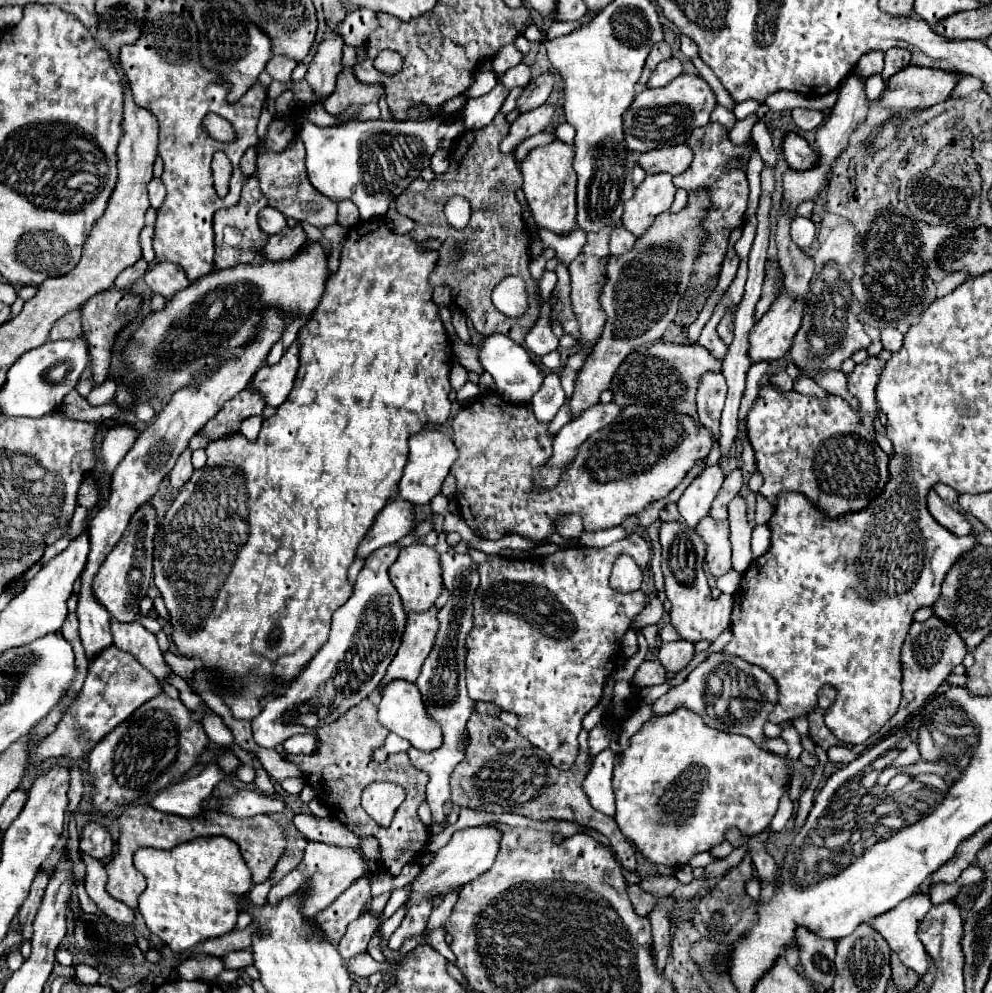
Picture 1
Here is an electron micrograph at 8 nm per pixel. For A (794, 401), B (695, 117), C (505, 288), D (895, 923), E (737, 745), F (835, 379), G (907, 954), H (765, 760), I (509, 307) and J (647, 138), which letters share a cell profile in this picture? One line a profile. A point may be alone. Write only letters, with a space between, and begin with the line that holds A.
A
B J
C I
D G
E H
F

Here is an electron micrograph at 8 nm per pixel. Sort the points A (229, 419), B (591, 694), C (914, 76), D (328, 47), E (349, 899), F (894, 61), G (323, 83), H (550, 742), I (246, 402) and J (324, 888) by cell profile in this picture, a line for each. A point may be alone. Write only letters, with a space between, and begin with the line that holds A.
A I
B H
C
D G
E
F
J

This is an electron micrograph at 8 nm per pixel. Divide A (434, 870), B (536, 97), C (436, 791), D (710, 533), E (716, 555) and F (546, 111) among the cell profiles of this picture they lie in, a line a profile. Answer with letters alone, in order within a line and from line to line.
A
B
C
D E
F

